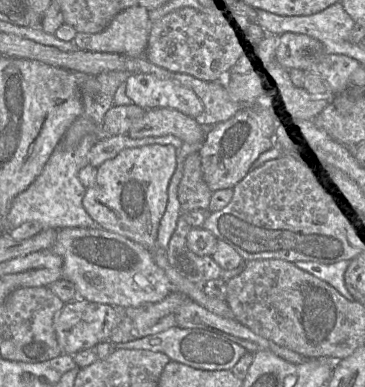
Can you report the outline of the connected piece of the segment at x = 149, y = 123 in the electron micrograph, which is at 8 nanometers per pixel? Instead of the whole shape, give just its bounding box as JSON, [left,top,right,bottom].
[126,108,205,145]

